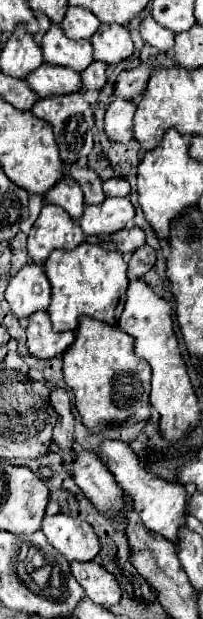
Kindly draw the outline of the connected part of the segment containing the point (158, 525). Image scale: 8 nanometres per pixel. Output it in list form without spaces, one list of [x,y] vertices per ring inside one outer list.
[[[105,440],[101,444],[101,452],[107,460],[109,472],[115,476],[117,484],[123,488],[123,492],[127,496],[131,496],[133,500],[133,510],[139,514],[141,522],[145,524],[147,530],[161,534],[163,538],[167,538],[169,542],[177,544],[179,540],[179,530],[187,524],[187,492],[183,488],[183,484],[173,484],[167,480],[157,478],[155,474],[147,472],[141,464],[139,464],[139,456],[135,454],[135,450],[131,446],[127,446],[125,442],[119,440]]]

